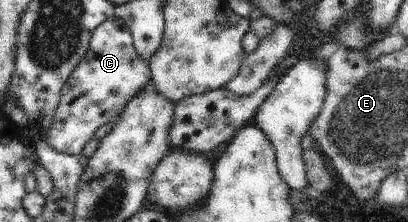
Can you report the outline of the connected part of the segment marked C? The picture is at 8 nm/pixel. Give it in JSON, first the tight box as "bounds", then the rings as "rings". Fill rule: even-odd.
{"bounds":[45,17,151,155],"rings":[[[110,17],[100,23],[92,33],[87,53],[76,65],[69,79],[61,88],[61,97],[56,112],[53,114],[51,126],[45,141],[58,152],[65,155],[80,155],[83,146],[94,137],[100,126],[116,119],[124,110],[130,98],[138,93],[151,80],[149,62],[145,61],[134,48],[130,27],[124,19]]]}

